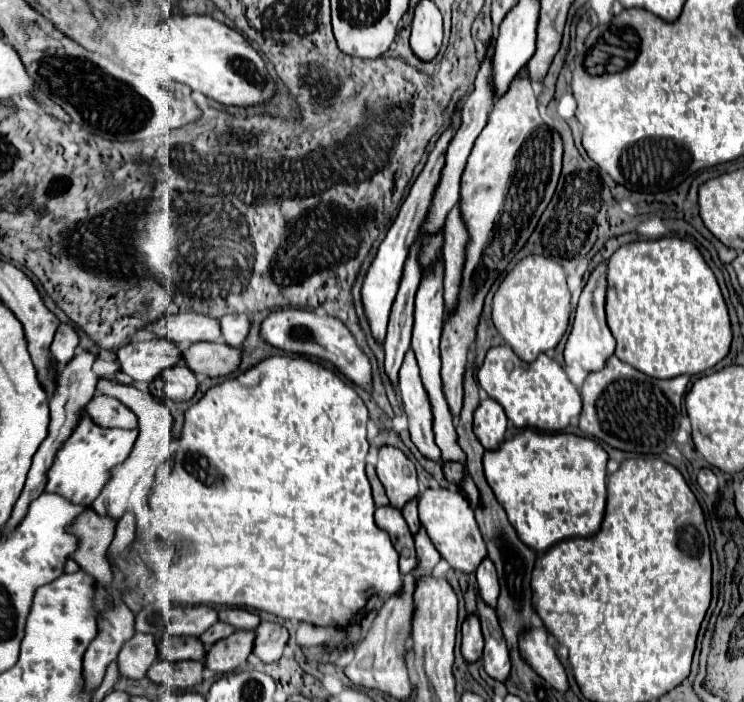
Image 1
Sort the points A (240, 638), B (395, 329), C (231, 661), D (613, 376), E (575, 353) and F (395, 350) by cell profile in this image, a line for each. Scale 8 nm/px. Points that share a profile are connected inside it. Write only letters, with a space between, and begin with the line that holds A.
A C
B F
D
E

